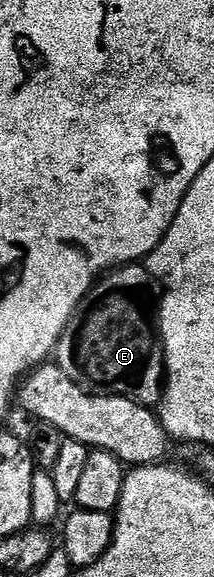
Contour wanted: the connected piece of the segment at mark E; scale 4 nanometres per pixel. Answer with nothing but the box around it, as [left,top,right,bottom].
[55,262,165,406]

